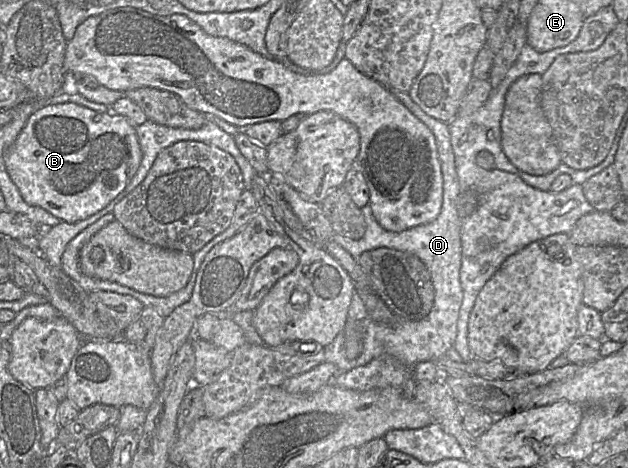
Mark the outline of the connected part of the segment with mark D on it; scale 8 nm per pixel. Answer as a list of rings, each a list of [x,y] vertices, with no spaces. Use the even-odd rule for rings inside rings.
[[[392,90],[394,96],[434,134],[443,177],[443,201],[439,215],[430,223],[418,225],[402,232],[387,231],[379,225],[373,216],[369,204],[361,208],[366,221],[366,232],[361,239],[352,240],[336,233],[332,240],[358,259],[363,252],[380,247],[392,248],[415,254],[427,266],[435,290],[433,307],[430,313],[420,321],[396,320],[392,325],[382,325],[369,317],[363,323],[363,350],[355,359],[348,359],[344,349],[344,332],[341,331],[333,341],[324,347],[325,362],[334,364],[339,372],[346,372],[363,366],[373,359],[390,356],[407,366],[414,367],[422,361],[435,361],[446,356],[457,337],[457,321],[463,301],[460,282],[461,269],[461,226],[462,218],[458,212],[460,193],[459,178],[455,166],[455,157],[451,145],[449,124],[427,115],[410,97],[409,93]]]

